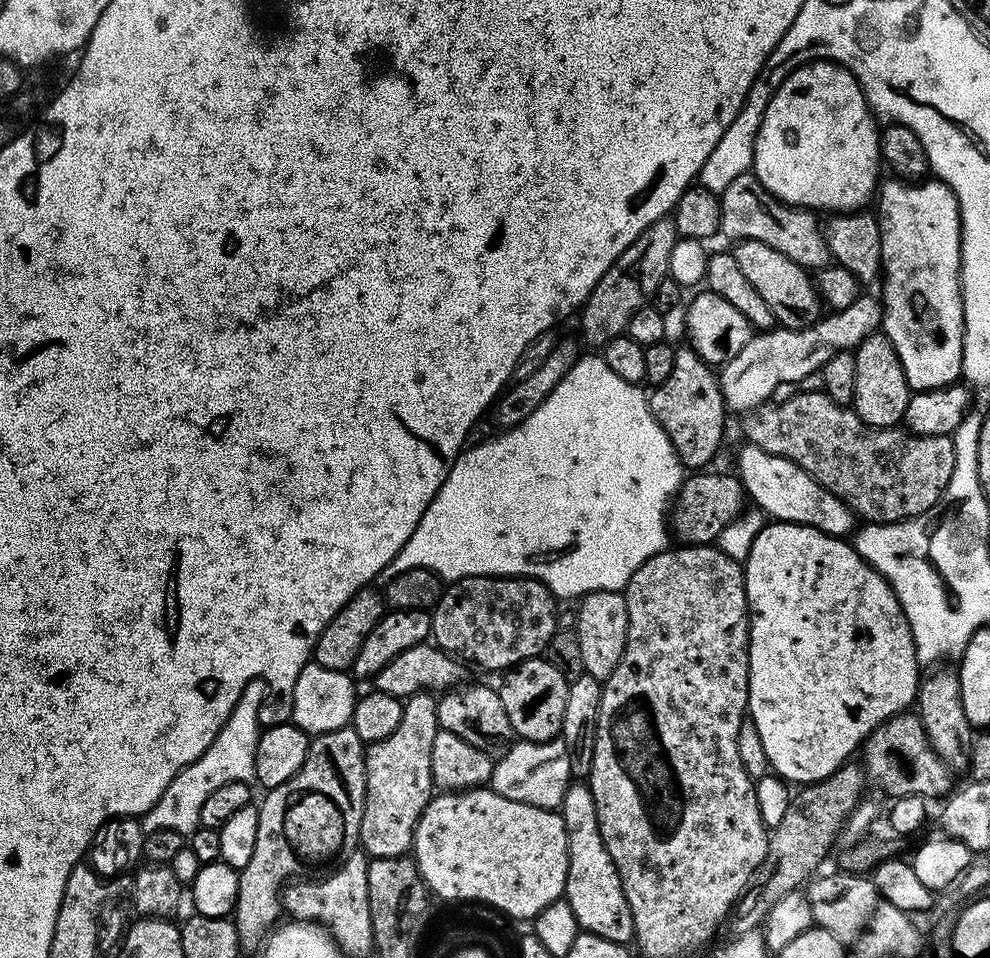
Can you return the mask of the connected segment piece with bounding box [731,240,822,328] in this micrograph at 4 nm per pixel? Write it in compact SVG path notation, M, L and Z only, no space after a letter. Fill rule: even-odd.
M741 240L731 251L734 258L738 258L738 266L744 277L752 283L754 290L758 290L766 306L770 306L772 319L779 327L808 328L821 319L822 301L809 269L798 266L798 262L790 262L786 254L766 246L766 242Z

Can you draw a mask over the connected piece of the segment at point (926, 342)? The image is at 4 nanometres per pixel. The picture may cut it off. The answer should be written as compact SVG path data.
M886 180L878 188L884 280L882 331L898 354L909 389L947 388L961 375L964 341L964 300L960 297L960 207L941 180Z

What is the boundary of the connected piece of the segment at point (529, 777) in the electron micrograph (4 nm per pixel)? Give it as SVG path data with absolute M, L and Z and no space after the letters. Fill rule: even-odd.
M557 738L546 742L517 739L515 743L516 745L501 760L497 759L492 765L492 791L502 794L502 798L510 798L510 802L549 810L559 809L573 779L570 754L566 754L566 742L562 738Z

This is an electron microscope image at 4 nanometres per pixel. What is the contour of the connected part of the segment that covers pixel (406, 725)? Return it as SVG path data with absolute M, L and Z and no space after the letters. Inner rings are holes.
M415 692L403 701L402 722L398 722L398 730L390 734L390 738L382 738L382 742L367 745L364 754L366 770L366 794L360 812L360 844L369 857L394 858L405 855L412 847L412 839L416 836L416 823L426 810L428 801L434 795L432 771L430 770L430 749L434 746L434 734L441 731L436 713L437 697L432 692Z

